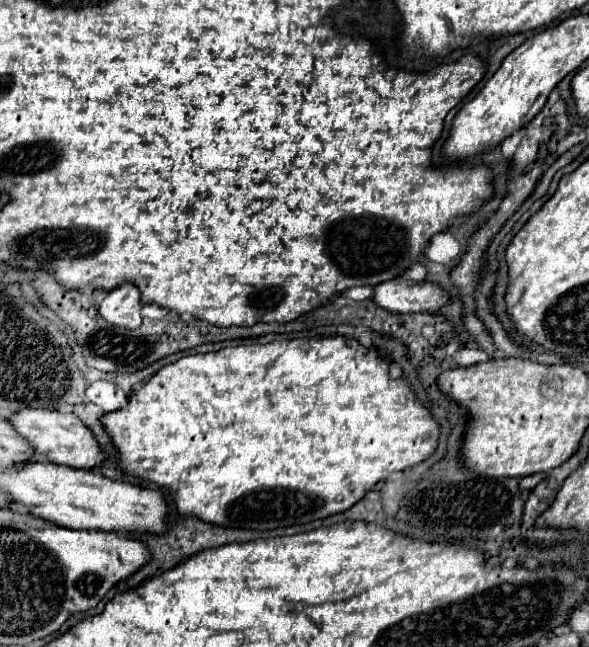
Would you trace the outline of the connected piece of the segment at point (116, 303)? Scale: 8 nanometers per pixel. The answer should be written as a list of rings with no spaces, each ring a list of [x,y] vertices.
[[[126,283],[120,285],[120,289],[114,289],[106,293],[106,299],[100,305],[100,317],[108,323],[124,329],[138,329],[142,325],[140,315],[140,293],[134,285]]]

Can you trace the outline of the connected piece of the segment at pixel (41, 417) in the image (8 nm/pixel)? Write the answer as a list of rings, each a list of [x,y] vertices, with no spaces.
[[[20,409],[8,417],[10,425],[16,429],[20,437],[32,445],[38,461],[62,463],[68,467],[90,469],[102,461],[100,449],[92,433],[82,425],[82,421],[74,413],[60,413],[60,411],[46,411],[46,409]]]

